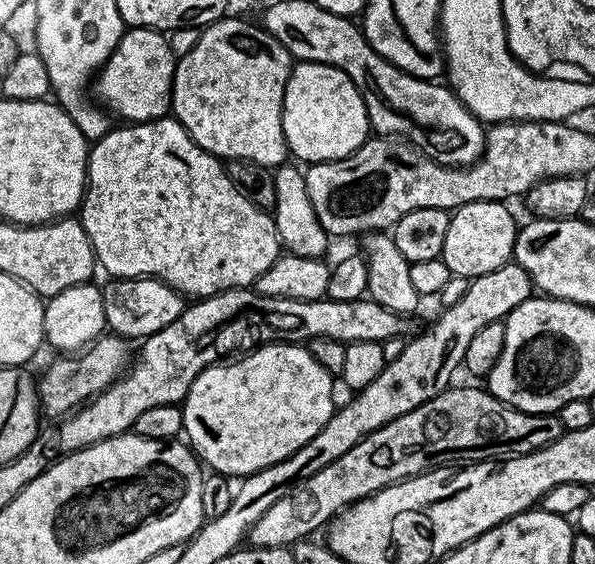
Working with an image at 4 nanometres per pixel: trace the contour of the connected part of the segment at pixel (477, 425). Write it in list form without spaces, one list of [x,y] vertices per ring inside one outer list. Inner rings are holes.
[[[451,385],[444,392],[440,392],[432,400],[420,404],[412,412],[404,412],[404,416],[396,416],[388,424],[376,428],[360,444],[352,444],[344,456],[332,460],[332,464],[324,464],[316,476],[308,476],[308,480],[300,480],[260,520],[252,524],[248,535],[251,546],[260,548],[276,548],[277,546],[291,547],[301,538],[308,538],[318,533],[346,507],[372,496],[377,490],[383,490],[394,482],[403,482],[426,470],[432,470],[435,466],[447,464],[473,464],[475,462],[497,462],[504,458],[515,458],[521,454],[531,454],[556,440],[562,435],[562,421],[557,413],[553,414],[529,414],[520,412],[508,404],[504,404],[496,396],[492,396],[489,389],[478,386]]]

